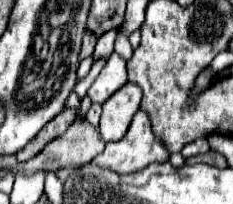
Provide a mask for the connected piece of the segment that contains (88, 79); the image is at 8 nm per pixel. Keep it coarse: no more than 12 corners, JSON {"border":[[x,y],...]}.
{"border":[[106,61],[94,62],[87,76],[75,85],[80,100],[87,95]]}

